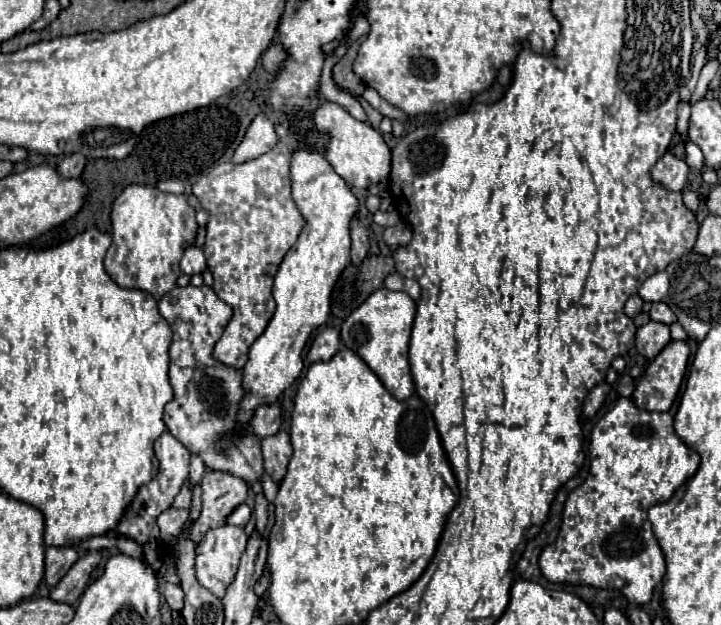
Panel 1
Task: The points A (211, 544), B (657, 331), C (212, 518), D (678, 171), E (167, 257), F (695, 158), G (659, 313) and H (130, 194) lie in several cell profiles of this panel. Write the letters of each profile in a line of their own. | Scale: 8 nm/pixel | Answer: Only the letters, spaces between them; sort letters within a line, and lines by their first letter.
A
B
C
D
E H
F
G

